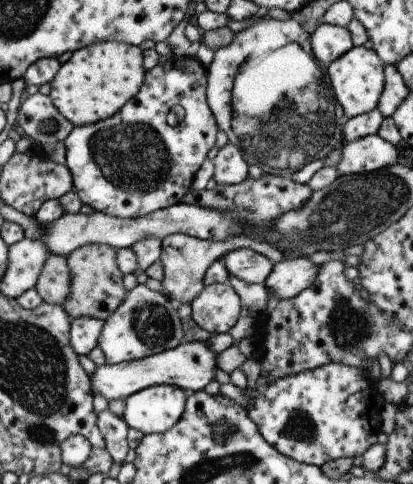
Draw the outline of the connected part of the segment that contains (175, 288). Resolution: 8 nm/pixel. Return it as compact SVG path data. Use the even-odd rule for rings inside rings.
M171 234L161 239L159 263L162 269L162 294L170 300L173 304L192 302L196 295L200 294L203 289L202 279L207 268L214 263L214 261L221 260L221 258L234 249L250 249L255 253L264 255L272 265L279 263L282 260L279 251L270 247L265 240L257 240L244 235L238 235L228 241L203 241L197 238L192 238L185 234Z

